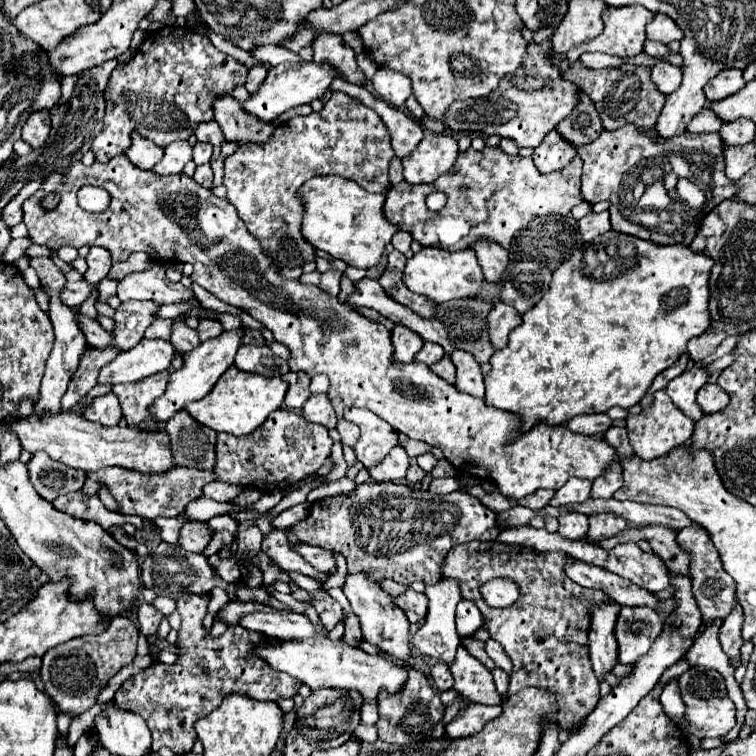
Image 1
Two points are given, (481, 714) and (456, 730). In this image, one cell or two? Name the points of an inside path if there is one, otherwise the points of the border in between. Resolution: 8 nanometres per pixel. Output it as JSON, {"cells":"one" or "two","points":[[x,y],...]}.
{"cells":"one","points":[[467,717]]}

